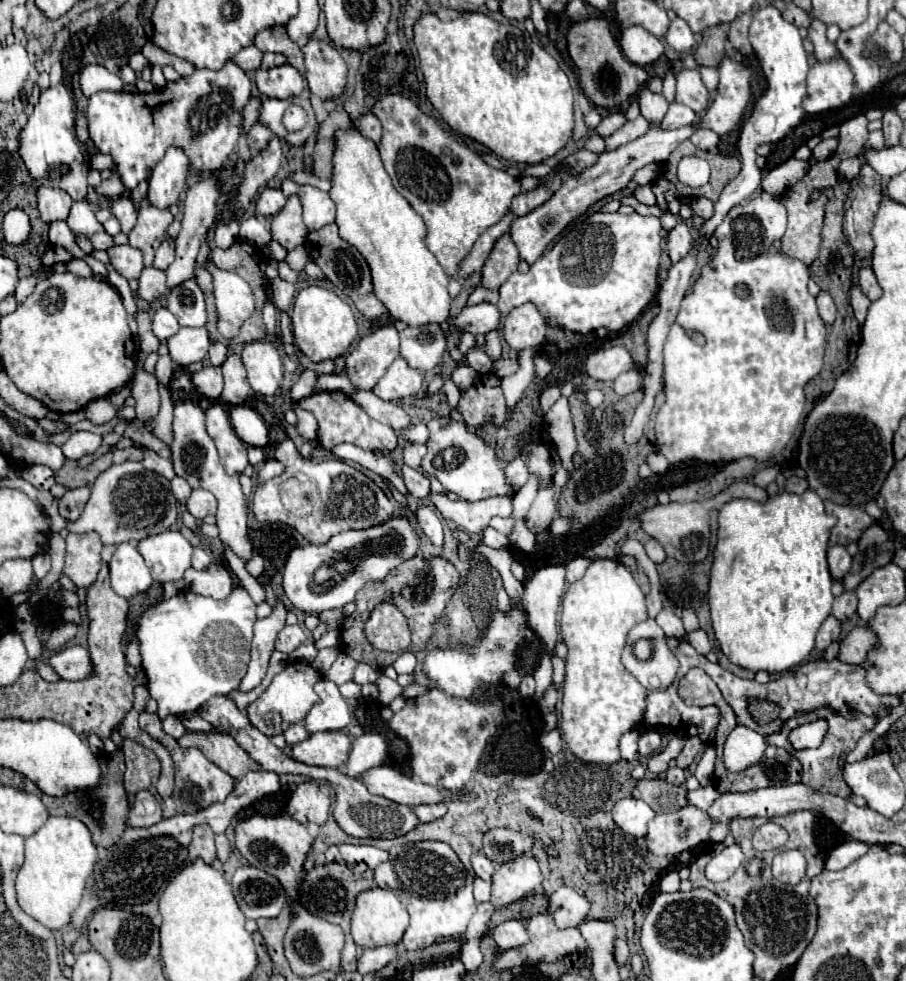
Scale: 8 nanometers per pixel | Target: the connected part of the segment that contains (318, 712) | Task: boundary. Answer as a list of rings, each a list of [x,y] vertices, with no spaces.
[[[322,677],[316,683],[316,693],[320,697],[320,703],[314,705],[308,717],[304,719],[304,727],[308,735],[314,735],[318,731],[344,729],[350,723],[350,713],[338,687],[326,677]]]

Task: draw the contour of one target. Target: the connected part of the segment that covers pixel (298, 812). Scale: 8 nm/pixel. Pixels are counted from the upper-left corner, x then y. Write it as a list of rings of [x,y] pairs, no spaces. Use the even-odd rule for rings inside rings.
[[[306,781],[292,793],[286,813],[300,823],[324,825],[330,813],[330,797],[316,781]]]

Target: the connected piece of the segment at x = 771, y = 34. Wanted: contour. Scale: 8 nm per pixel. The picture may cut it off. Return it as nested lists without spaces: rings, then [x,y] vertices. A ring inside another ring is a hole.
[[[762,7],[754,13],[754,21],[750,27],[750,43],[754,47],[754,53],[760,61],[760,67],[768,79],[768,89],[766,93],[756,101],[750,117],[744,121],[742,131],[740,131],[740,139],[738,139],[738,149],[742,155],[742,171],[736,179],[732,179],[722,195],[720,201],[714,205],[716,213],[712,219],[704,221],[702,227],[702,235],[712,235],[716,225],[720,225],[720,221],[726,217],[726,213],[738,205],[744,203],[746,199],[750,199],[760,183],[762,183],[762,169],[756,165],[756,147],[764,145],[764,143],[778,143],[780,139],[784,139],[796,125],[800,125],[800,121],[804,119],[804,107],[802,107],[802,99],[806,95],[806,73],[808,73],[808,61],[806,61],[806,51],[802,47],[802,39],[798,35],[798,29],[784,21],[780,17],[780,11],[776,7]]]

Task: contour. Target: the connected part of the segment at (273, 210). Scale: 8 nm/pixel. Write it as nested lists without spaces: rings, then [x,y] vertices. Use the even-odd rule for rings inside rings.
[[[262,189],[262,193],[258,195],[258,201],[256,201],[256,213],[258,215],[264,215],[264,217],[272,217],[276,215],[286,203],[286,197],[280,189]]]

